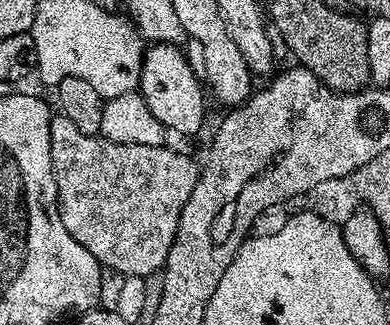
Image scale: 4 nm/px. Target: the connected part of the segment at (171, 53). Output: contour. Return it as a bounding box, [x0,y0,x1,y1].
[138,44,204,133]

